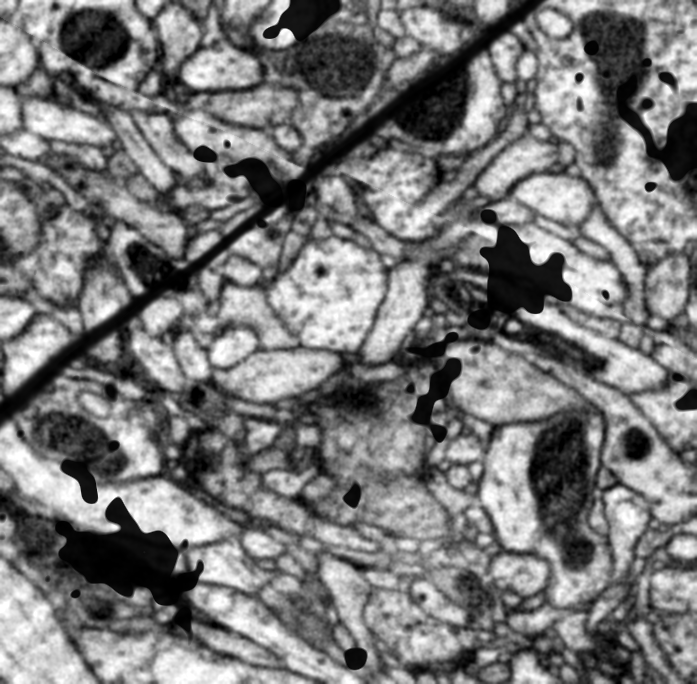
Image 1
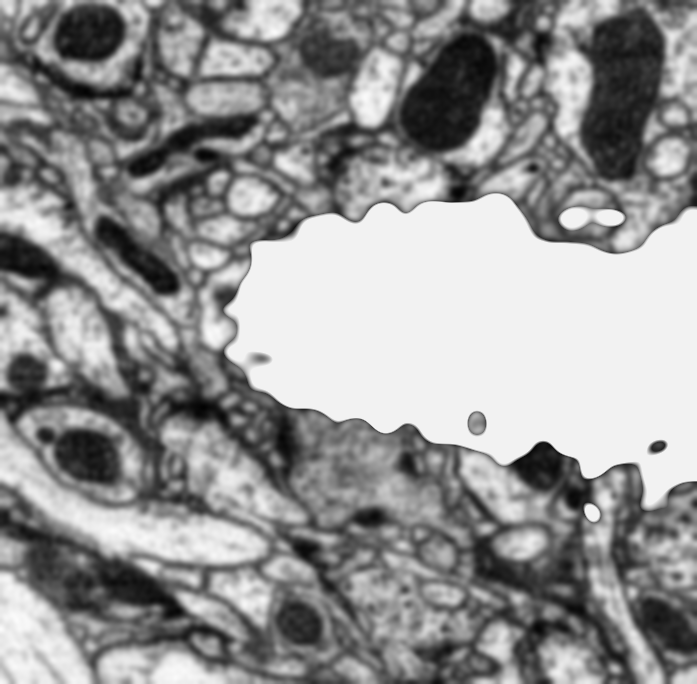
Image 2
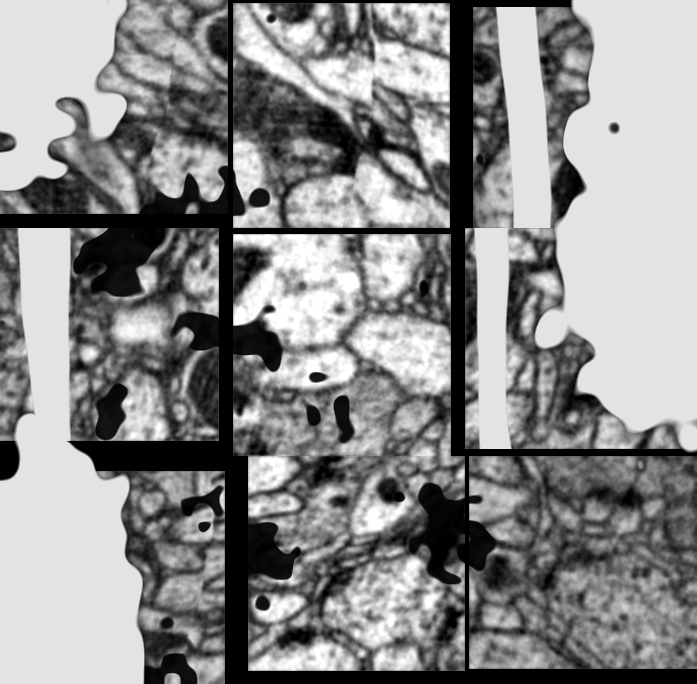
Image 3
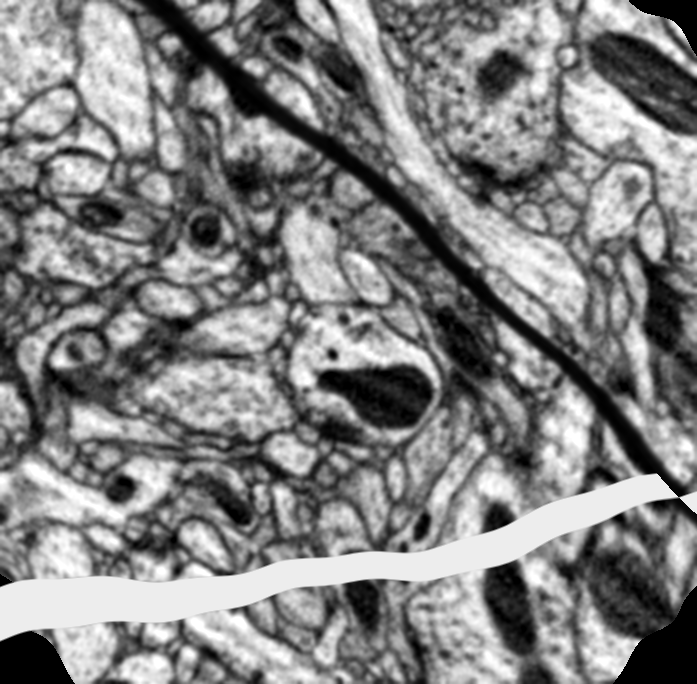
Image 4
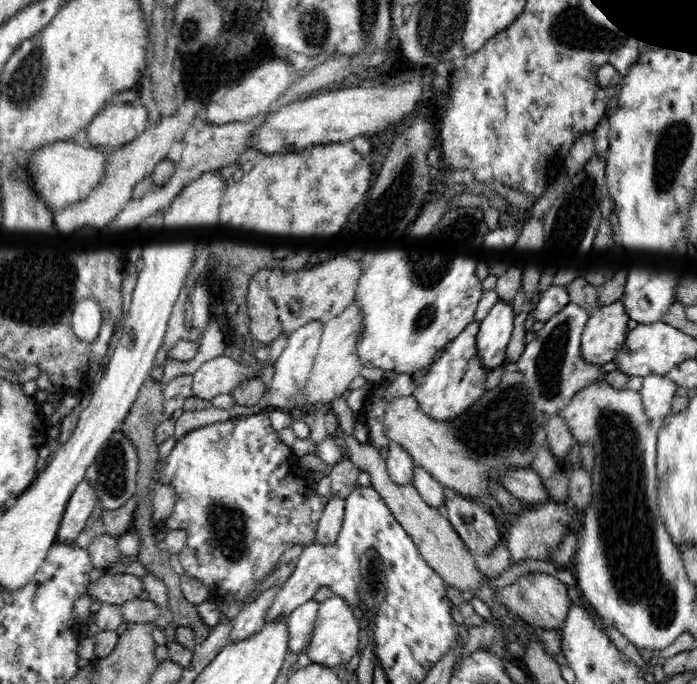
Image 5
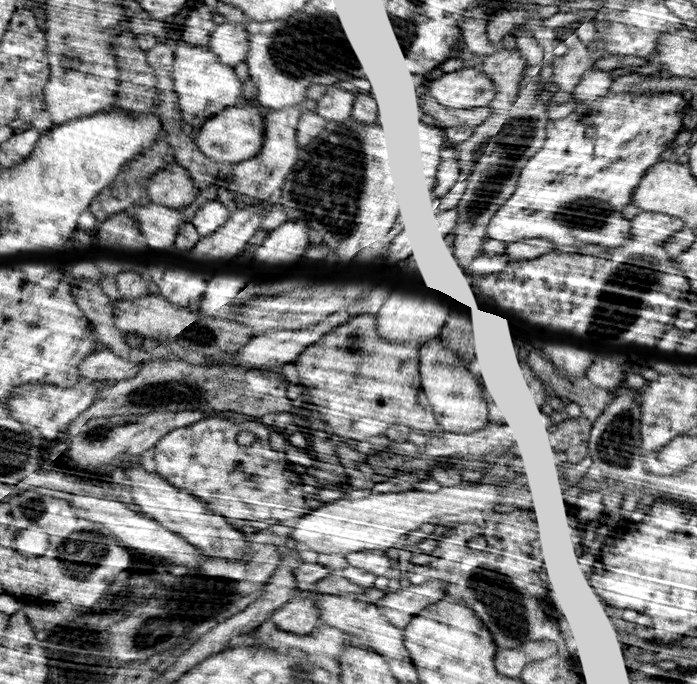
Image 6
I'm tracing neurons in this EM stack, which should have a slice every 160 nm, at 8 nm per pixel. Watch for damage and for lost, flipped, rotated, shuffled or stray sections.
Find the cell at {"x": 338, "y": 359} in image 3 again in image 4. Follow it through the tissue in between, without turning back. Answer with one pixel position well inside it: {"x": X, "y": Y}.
{"x": 369, "y": 281}

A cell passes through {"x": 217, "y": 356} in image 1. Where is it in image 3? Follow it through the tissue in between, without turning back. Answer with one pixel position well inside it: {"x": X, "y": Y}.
{"x": 284, "y": 265}

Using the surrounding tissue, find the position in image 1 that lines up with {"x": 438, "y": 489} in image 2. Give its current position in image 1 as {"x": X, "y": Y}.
{"x": 462, "y": 503}

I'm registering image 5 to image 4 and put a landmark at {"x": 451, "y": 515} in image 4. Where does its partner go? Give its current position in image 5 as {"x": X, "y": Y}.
{"x": 489, "y": 176}

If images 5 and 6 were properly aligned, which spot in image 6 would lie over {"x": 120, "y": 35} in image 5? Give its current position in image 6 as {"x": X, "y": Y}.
{"x": 212, "y": 675}

